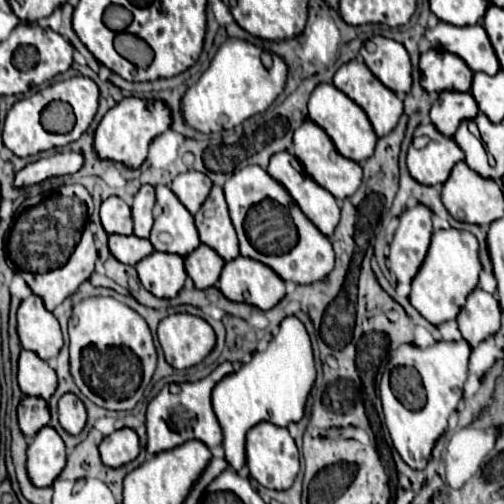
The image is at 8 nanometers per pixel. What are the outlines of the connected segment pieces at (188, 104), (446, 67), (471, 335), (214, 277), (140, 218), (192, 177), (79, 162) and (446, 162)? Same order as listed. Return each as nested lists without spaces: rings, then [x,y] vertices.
[[[236,37],[226,39],[216,51],[210,67],[202,73],[198,83],[194,83],[186,91],[182,99],[186,123],[202,133],[214,133],[222,129],[232,129],[234,125],[246,121],[246,117],[266,111],[284,91],[288,65],[276,53],[270,55],[270,65],[264,65],[262,53],[264,51],[254,43]]]
[[[430,49],[420,55],[420,71],[422,71],[422,87],[432,91],[468,91],[472,85],[472,71],[466,69],[466,63],[460,57],[454,57],[454,53],[446,53],[444,49]]]
[[[474,289],[456,319],[462,337],[472,347],[476,347],[480,341],[500,329],[500,305],[494,295],[482,289]]]
[[[208,245],[196,247],[190,255],[184,257],[184,263],[188,275],[192,277],[198,289],[212,287],[218,281],[220,271],[224,267],[222,257],[218,257],[218,253],[214,253],[214,249],[210,249]]]
[[[142,185],[132,201],[132,219],[134,219],[134,235],[148,237],[152,229],[152,209],[154,209],[154,187]]]
[[[186,171],[186,173],[178,175],[170,185],[170,189],[176,193],[176,197],[182,201],[182,205],[192,215],[206,201],[210,187],[212,187],[212,181],[208,179],[208,175],[198,173],[198,171]]]
[[[80,151],[54,153],[50,157],[42,157],[42,159],[30,163],[30,165],[26,165],[20,173],[16,173],[14,185],[16,187],[36,185],[36,183],[42,183],[50,177],[76,173],[76,171],[80,171],[82,165],[84,165],[84,155]]]
[[[432,123],[416,127],[416,137],[422,135],[428,137],[428,143],[422,149],[414,145],[408,149],[410,175],[422,185],[440,185],[448,179],[452,167],[464,159],[464,153],[452,137],[442,137]]]

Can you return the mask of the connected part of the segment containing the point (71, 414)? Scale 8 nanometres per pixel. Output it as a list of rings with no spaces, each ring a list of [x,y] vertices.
[[[64,393],[58,401],[58,417],[68,433],[78,435],[86,425],[86,407],[74,393]]]

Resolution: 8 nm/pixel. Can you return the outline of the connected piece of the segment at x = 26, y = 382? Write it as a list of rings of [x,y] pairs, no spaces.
[[[22,349],[18,365],[18,385],[24,395],[50,399],[56,391],[56,373],[36,353]]]

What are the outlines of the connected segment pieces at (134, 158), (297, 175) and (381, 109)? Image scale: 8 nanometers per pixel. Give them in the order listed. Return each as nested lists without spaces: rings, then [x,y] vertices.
[[[124,97],[100,121],[94,137],[94,149],[102,159],[112,159],[128,167],[140,167],[148,155],[148,145],[152,143],[152,139],[164,133],[170,125],[172,125],[172,115],[170,115],[170,107],[164,101]]]
[[[286,151],[286,153],[276,153],[276,155],[270,159],[270,165],[268,165],[266,171],[268,171],[278,183],[282,183],[282,185],[286,187],[286,191],[288,191],[288,193],[292,195],[292,199],[300,205],[300,209],[304,211],[304,215],[306,215],[324,235],[330,237],[330,235],[334,233],[334,229],[336,229],[336,225],[338,225],[338,221],[340,221],[340,207],[338,207],[334,195],[332,195],[330,191],[326,191],[324,187],[320,187],[310,175],[306,175],[302,163],[300,163],[294,155],[290,155],[288,151]]]
[[[352,59],[352,61],[344,63],[334,75],[334,85],[366,111],[366,115],[368,115],[378,137],[384,137],[386,133],[390,133],[394,129],[394,125],[398,123],[398,119],[402,115],[402,99],[394,91],[384,87],[378,79],[374,79],[372,71],[362,61]]]

